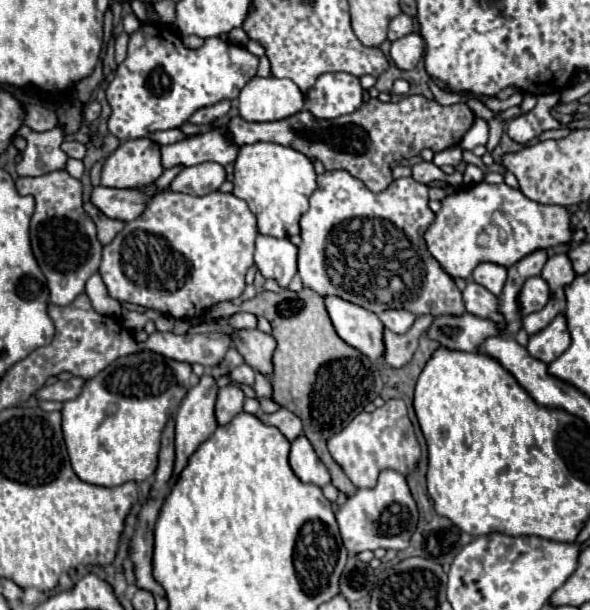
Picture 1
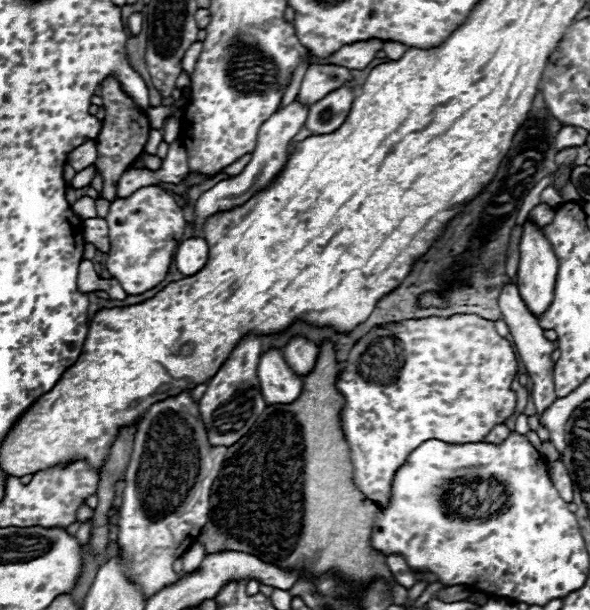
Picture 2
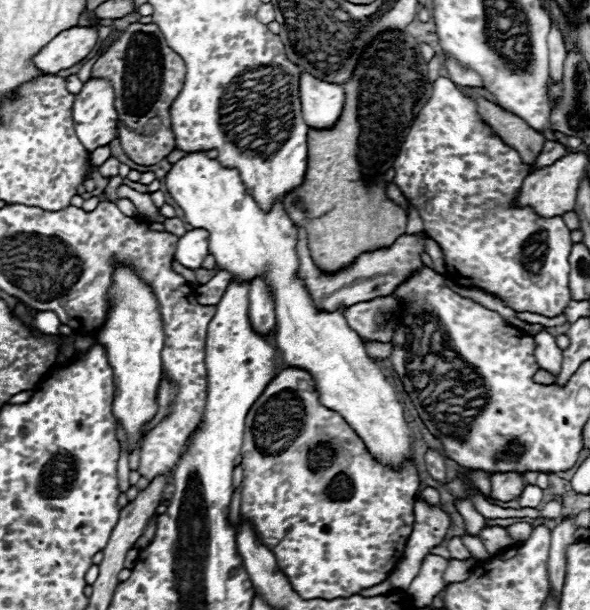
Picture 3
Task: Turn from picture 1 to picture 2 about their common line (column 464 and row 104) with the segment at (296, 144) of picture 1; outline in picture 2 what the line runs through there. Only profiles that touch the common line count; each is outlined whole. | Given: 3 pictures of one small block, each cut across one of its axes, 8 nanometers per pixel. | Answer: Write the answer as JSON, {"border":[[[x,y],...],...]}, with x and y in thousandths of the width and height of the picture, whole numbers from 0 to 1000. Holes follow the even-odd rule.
{"border":[[[180,128],[169,141],[169,157],[176,164],[176,177],[180,177],[180,193],[173,200],[173,213],[163,226],[163,243],[166,243],[166,259],[159,266],[159,272],[166,275],[173,295],[176,295],[176,308],[173,308],[173,325],[176,328],[197,328],[197,308],[200,308],[200,295],[203,289],[227,269],[227,262],[244,249],[244,236],[251,230],[251,216],[254,216],[254,200],[251,190],[237,180],[227,177],[224,164],[207,151],[203,138],[197,128]]]}

